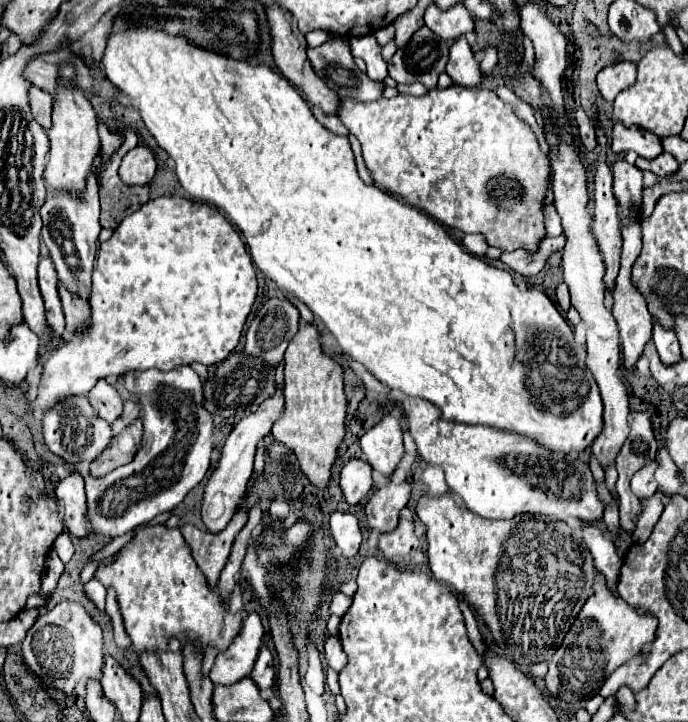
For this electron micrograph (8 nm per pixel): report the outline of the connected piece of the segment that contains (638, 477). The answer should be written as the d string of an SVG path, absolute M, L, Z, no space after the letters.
M651 462L647 466L643 466L643 470L635 472L635 476L631 478L631 490L635 492L637 498L651 498L657 490L657 482L653 478L653 472L657 468L657 462Z

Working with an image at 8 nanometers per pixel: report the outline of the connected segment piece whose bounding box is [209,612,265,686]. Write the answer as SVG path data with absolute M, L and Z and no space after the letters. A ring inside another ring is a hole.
M251 612L243 622L243 630L235 636L231 646L217 656L215 666L209 672L213 684L229 686L249 676L255 666L255 658L259 654L263 634L265 630L259 614Z

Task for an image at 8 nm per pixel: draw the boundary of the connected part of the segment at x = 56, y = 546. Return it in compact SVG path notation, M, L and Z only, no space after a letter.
M61 532L55 542L53 542L53 550L59 554L59 558L63 562L67 562L71 556L73 556L73 544L71 544L71 538L69 538L69 532Z

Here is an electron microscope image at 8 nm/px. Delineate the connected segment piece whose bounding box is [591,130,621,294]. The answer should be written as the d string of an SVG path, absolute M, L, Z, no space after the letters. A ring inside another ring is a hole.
M597 130L597 142L603 146L601 154L599 154L599 162L597 162L597 172L595 172L595 210L593 210L593 224L591 224L591 232L595 236L595 242L599 246L599 252L603 256L605 262L605 286L607 286L607 294L611 294L611 290L615 288L615 278L619 272L619 250L621 250L621 220L619 220L619 202L615 200L613 194L613 176L609 166L605 164L605 134L601 130Z

